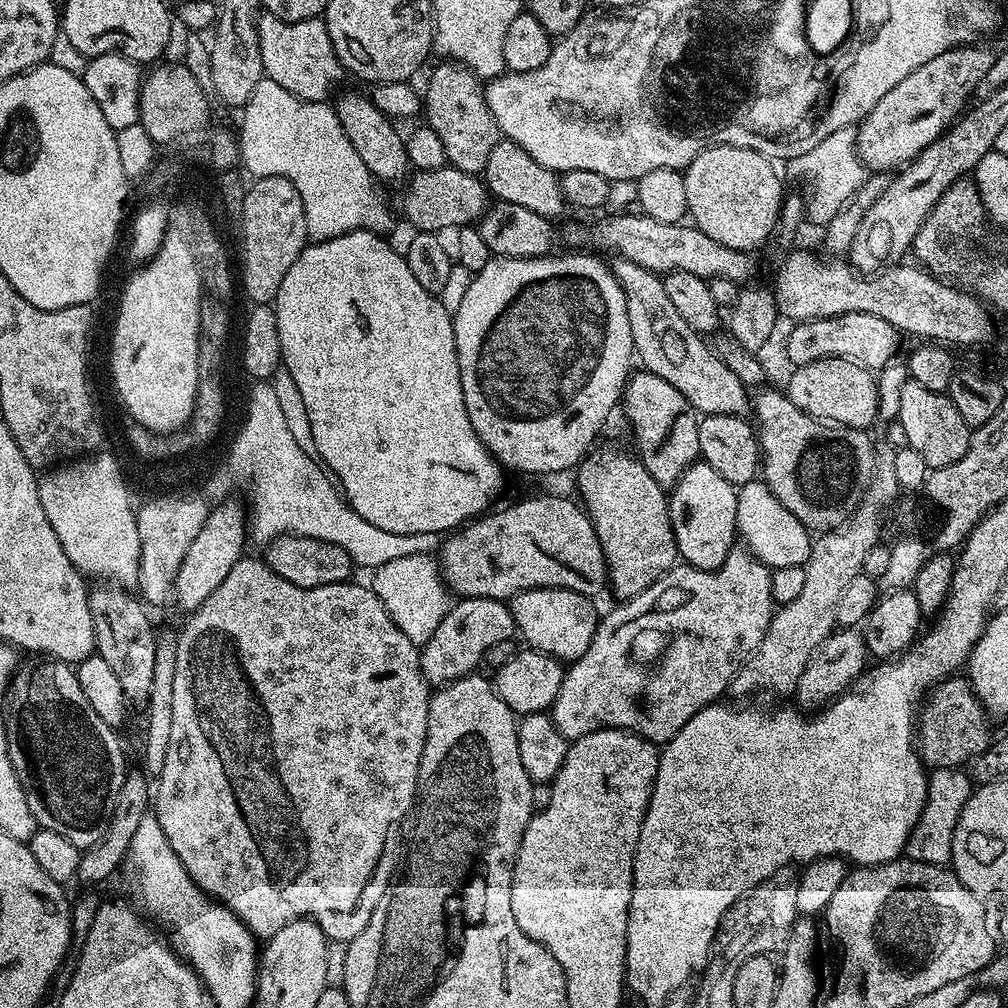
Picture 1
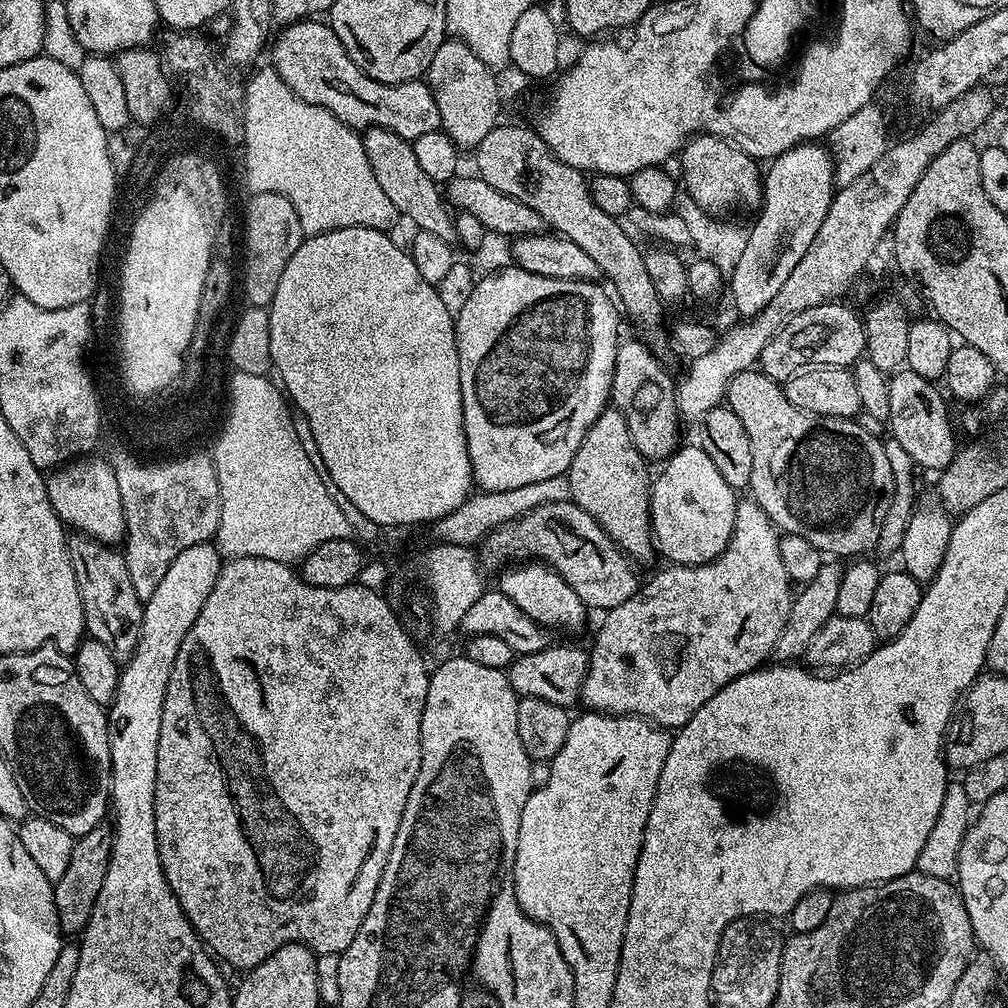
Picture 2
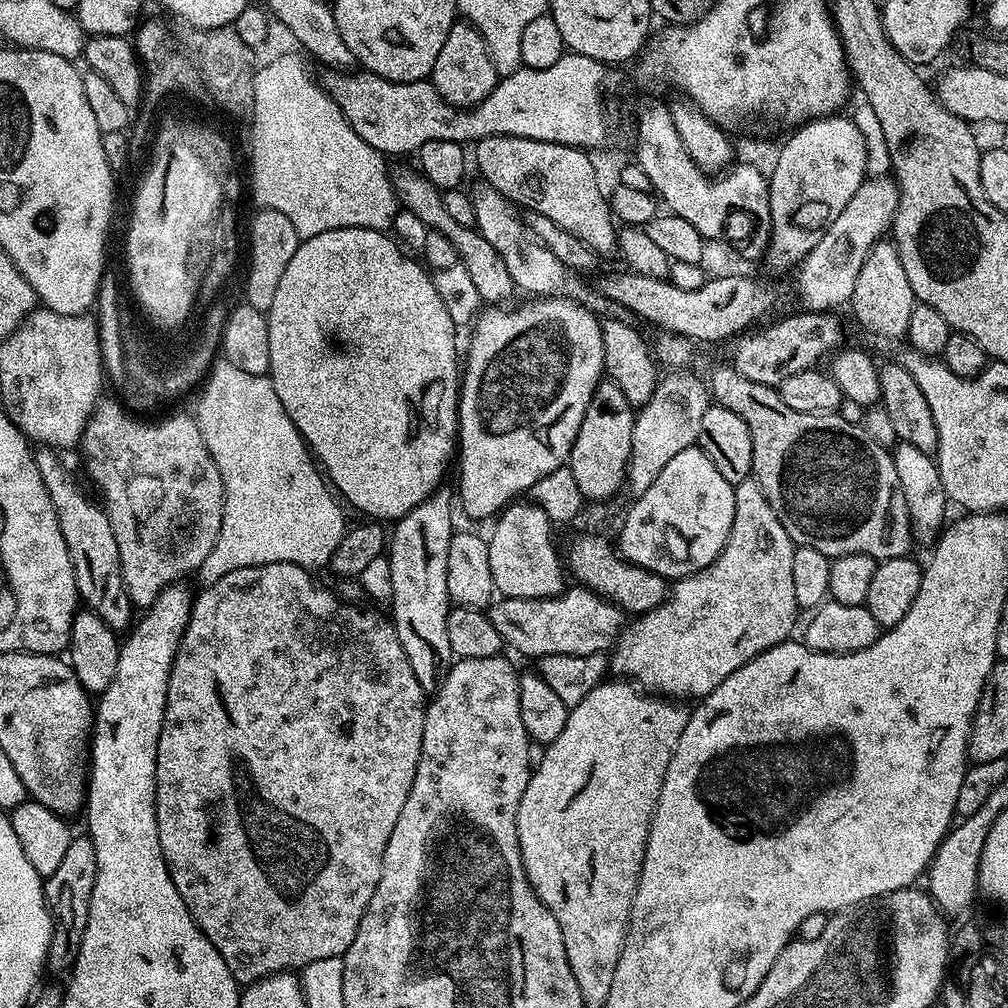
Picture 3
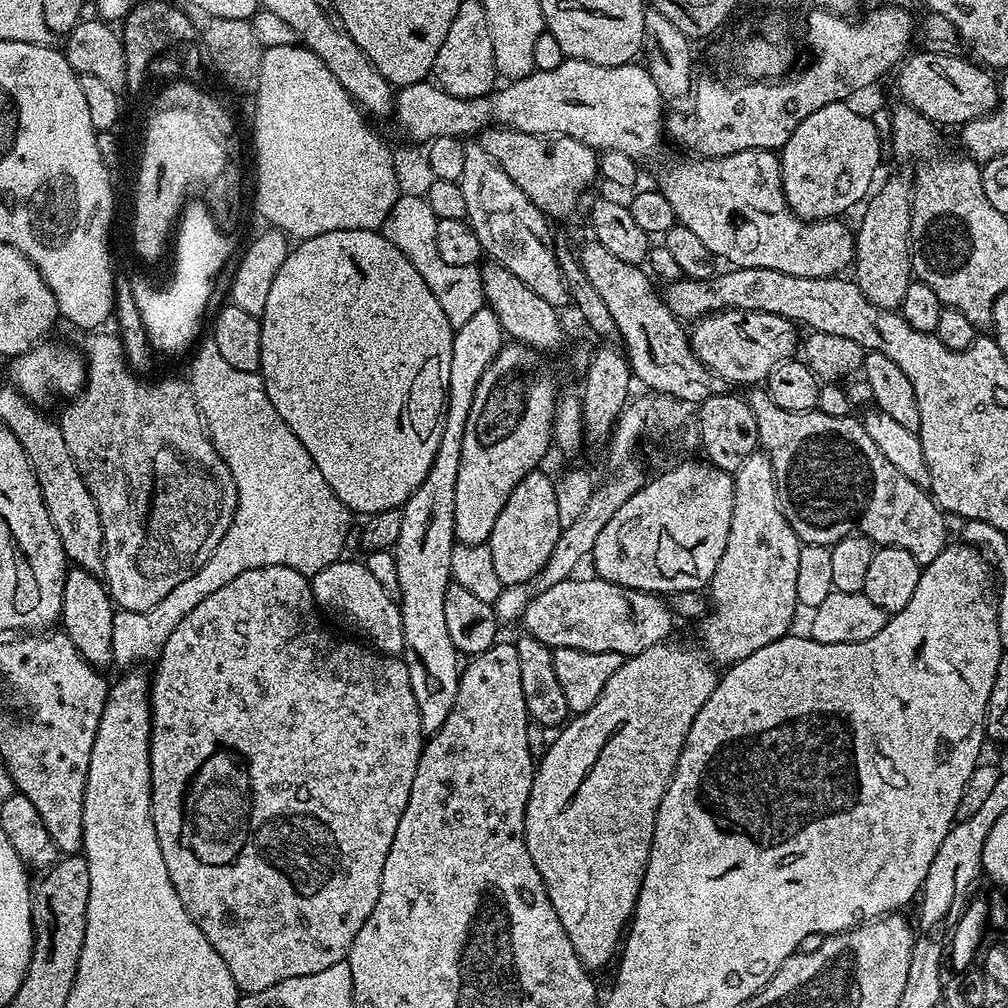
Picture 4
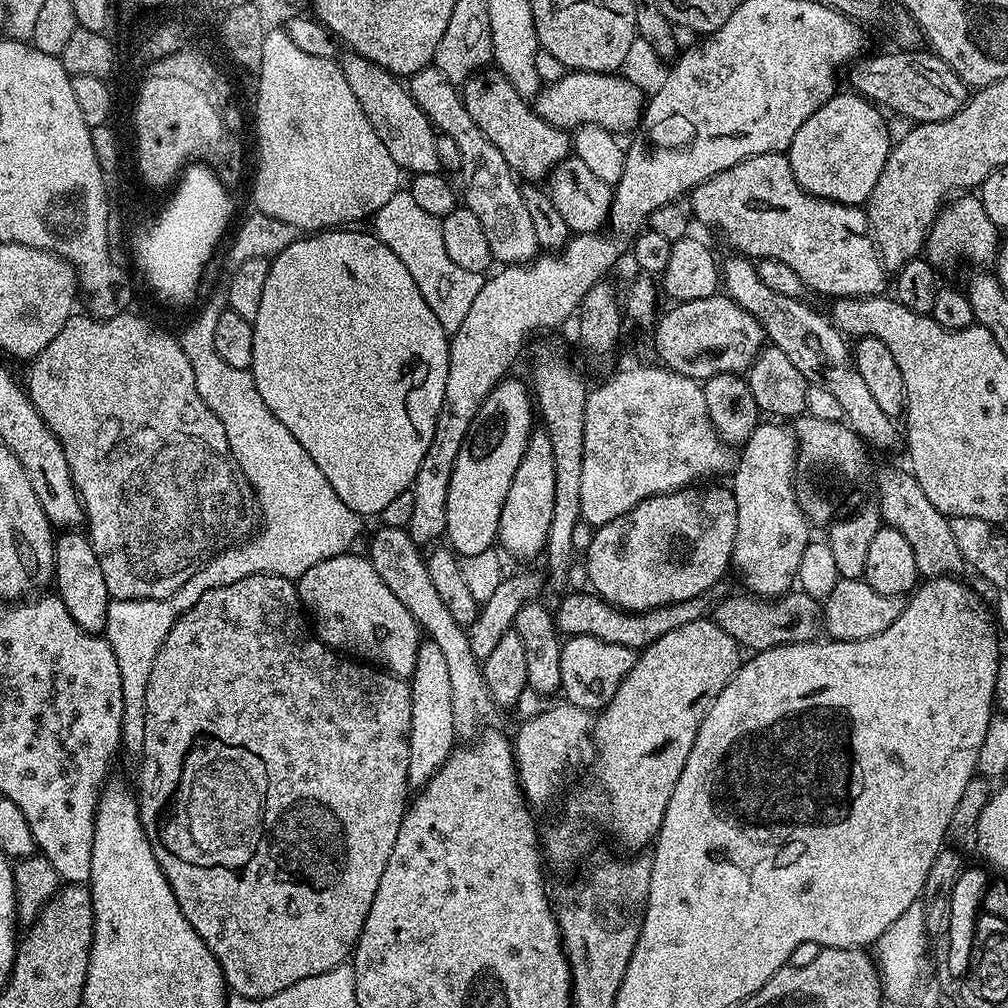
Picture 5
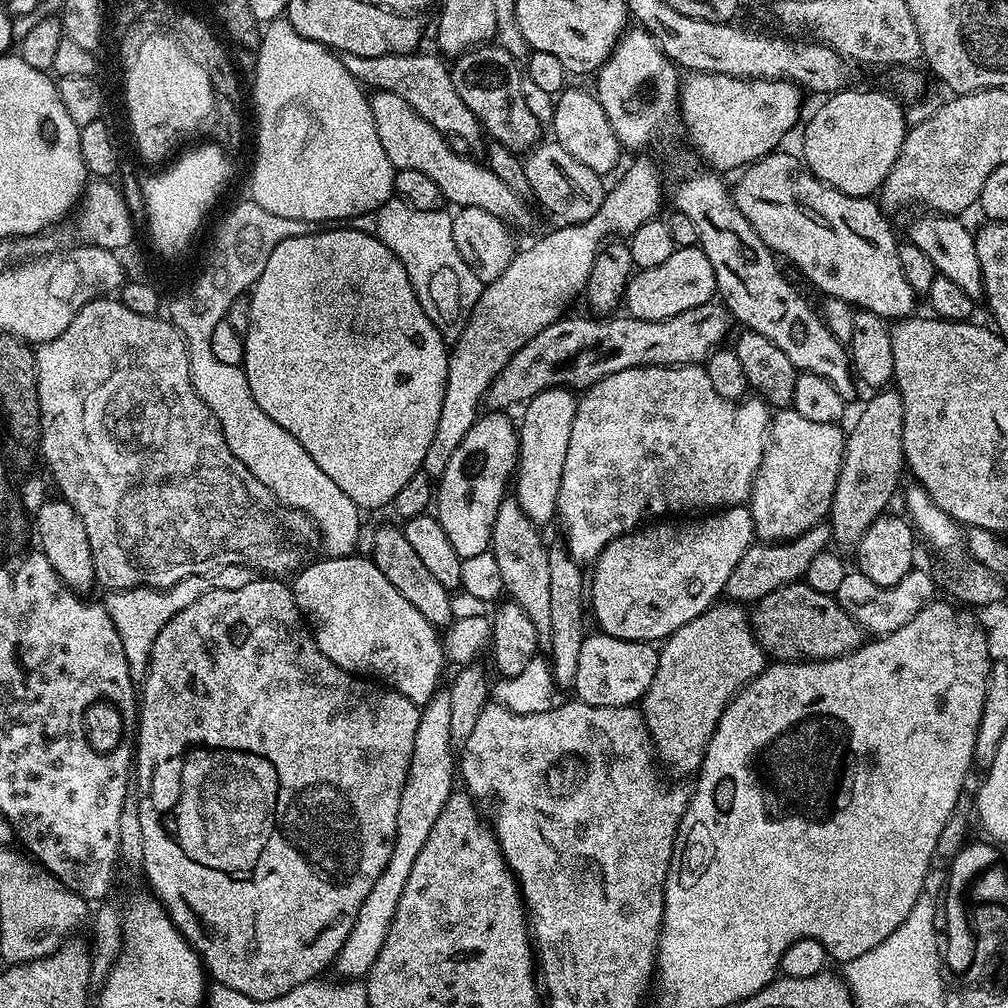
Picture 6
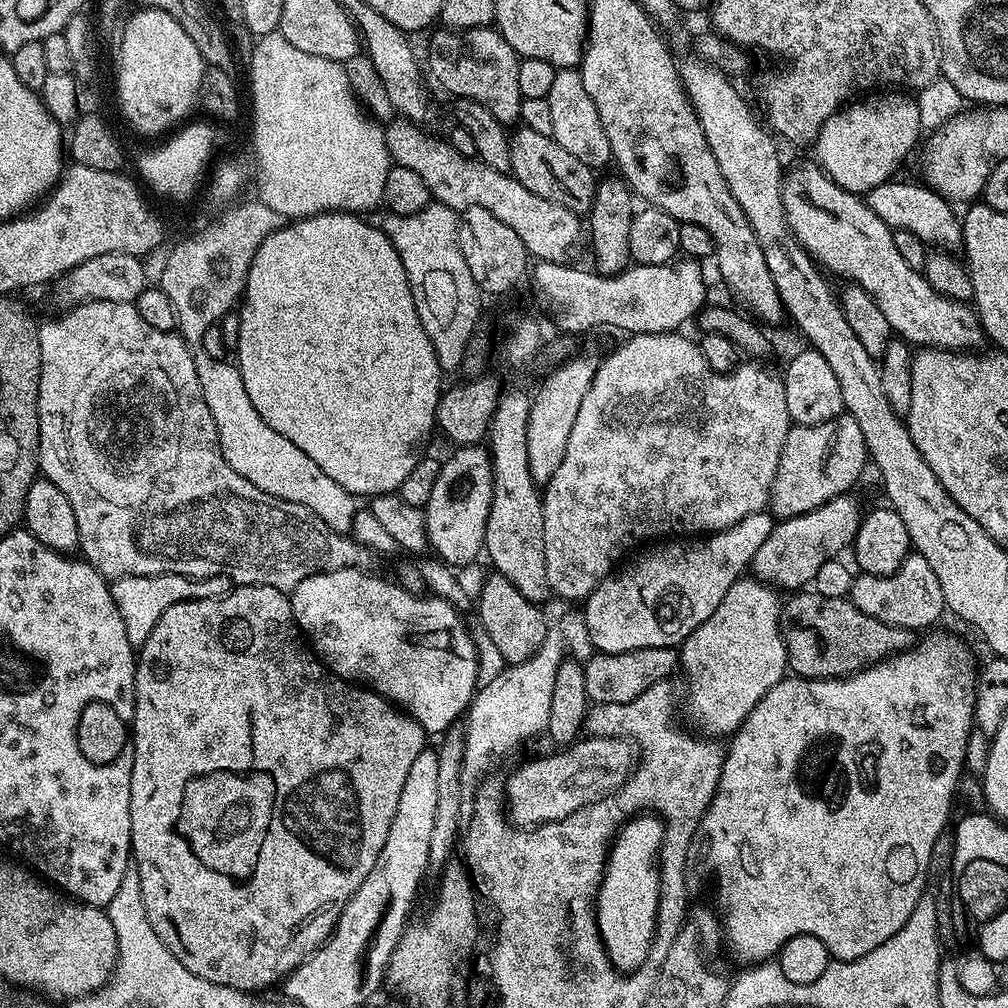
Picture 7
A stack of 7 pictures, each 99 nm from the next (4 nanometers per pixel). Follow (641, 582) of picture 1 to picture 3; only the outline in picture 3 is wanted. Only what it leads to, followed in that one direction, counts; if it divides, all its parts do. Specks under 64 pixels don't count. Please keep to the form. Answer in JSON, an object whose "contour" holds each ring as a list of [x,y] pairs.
{"contour":[[[610,378],[601,379],[600,385],[586,406],[586,415],[582,417],[582,426],[578,426],[578,438],[570,450],[566,465],[578,482],[583,499],[588,502],[604,502],[616,487],[625,483],[630,458],[630,438],[634,430],[636,412],[634,406],[618,390]]]}

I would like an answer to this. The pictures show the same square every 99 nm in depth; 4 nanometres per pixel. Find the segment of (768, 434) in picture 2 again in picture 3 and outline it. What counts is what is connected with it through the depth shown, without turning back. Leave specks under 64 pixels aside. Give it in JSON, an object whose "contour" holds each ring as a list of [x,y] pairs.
{"contour":[[[731,366],[714,369],[706,376],[706,383],[715,403],[726,410],[734,410],[734,414],[750,426],[752,476],[762,494],[766,494],[766,502],[770,502],[774,514],[778,514],[793,544],[813,548],[830,558],[870,554],[878,562],[906,556],[913,551],[912,523],[902,486],[898,482],[898,470],[894,470],[891,451],[866,434],[863,426],[846,422],[846,418],[835,411],[790,410],[773,385],[750,382],[750,378],[742,378],[742,374]]]}

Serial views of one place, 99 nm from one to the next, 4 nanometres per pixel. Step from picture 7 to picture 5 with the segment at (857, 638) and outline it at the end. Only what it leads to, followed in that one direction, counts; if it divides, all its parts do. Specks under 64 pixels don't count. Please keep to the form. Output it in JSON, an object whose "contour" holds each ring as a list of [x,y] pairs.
{"contour":[[[789,590],[783,596],[761,598],[755,594],[744,596],[727,595],[711,609],[710,618],[726,634],[730,634],[741,649],[753,653],[770,650],[774,646],[787,644],[811,644],[822,632],[821,601],[810,598],[810,594],[799,590]]]}

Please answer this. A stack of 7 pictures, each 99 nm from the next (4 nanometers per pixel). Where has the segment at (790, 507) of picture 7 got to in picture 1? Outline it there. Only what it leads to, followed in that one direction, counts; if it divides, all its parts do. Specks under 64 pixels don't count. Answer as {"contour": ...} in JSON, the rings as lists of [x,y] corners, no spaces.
{"contour":[[[733,546],[726,562],[713,572],[680,562],[642,594],[617,603],[617,608],[599,617],[586,654],[567,665],[558,698],[550,709],[554,726],[569,742],[599,728],[626,728],[657,746],[667,744],[694,714],[729,691],[746,654],[764,641],[774,611],[772,576],[747,548]]]}

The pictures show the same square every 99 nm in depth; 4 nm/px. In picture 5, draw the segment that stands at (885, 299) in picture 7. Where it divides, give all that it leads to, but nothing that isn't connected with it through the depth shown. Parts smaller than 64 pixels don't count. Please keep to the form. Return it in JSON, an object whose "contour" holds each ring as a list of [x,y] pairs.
{"contour":[[[783,152],[758,154],[754,158],[738,162],[738,166],[730,166],[730,170],[722,170],[718,174],[714,174],[709,180],[702,182],[697,188],[692,189],[690,193],[691,200],[691,215],[695,219],[697,216],[706,227],[717,228],[728,239],[728,244],[732,247],[732,250],[735,250],[741,256],[755,258],[757,261],[777,260],[778,263],[785,264],[806,287],[813,288],[816,292],[821,292],[822,295],[828,296],[827,298],[839,298],[841,296],[878,296],[885,291],[884,276],[886,277],[886,269],[880,263],[880,254],[877,252],[876,245],[872,239],[872,230],[868,226],[867,211],[863,207],[854,204],[839,204],[833,200],[823,200],[821,196],[812,196],[806,190],[802,190],[802,186],[798,186],[798,182],[794,178],[794,170],[790,170],[790,162],[788,161],[787,155]]]}

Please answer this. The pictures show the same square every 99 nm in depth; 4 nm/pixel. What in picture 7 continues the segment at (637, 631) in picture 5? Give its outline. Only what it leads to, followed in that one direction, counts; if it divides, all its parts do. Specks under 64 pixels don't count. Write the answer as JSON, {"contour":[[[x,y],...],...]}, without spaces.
{"contour":[[[852,494],[835,496],[806,514],[777,519],[766,542],[762,542],[758,554],[754,554],[751,575],[777,590],[807,589],[820,567],[844,554],[840,552],[847,553],[851,549],[862,519],[862,507],[854,497]]]}

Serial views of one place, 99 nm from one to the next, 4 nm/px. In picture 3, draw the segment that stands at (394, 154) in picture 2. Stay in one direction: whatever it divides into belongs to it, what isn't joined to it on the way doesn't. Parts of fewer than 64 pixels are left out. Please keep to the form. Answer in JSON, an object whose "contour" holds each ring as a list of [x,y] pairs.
{"contour":[[[404,170],[399,175],[396,174],[394,187],[397,199],[405,209],[416,214],[427,229],[446,234],[446,238],[450,238],[450,242],[454,242],[454,250],[458,250],[460,263],[470,273],[474,287],[478,290],[480,299],[485,305],[500,306],[505,303],[503,300],[510,299],[514,294],[517,295],[517,286],[513,278],[510,278],[510,273],[506,270],[502,258],[498,256],[498,251],[486,242],[486,238],[475,227],[459,225],[458,222],[454,222],[454,218],[443,206],[441,189],[435,188],[421,173],[414,170],[413,172]]]}

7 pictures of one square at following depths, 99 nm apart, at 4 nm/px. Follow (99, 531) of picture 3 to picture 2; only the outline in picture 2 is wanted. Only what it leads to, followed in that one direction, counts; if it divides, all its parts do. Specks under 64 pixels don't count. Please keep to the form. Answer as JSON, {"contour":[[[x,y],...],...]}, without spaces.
{"contour":[[[72,534],[68,536],[68,553],[82,598],[87,635],[102,642],[102,646],[106,646],[106,650],[110,650],[118,662],[127,662],[134,654],[142,634],[144,606],[138,594],[134,594],[134,582],[130,582],[130,570],[124,564],[123,551],[92,536]]]}

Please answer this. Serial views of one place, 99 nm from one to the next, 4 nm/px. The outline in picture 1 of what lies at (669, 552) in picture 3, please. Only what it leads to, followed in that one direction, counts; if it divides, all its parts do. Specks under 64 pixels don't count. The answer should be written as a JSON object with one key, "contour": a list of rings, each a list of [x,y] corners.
{"contour":[[[697,462],[691,464],[670,490],[668,513],[676,539],[679,559],[698,570],[713,572],[720,568],[737,543],[736,493],[737,485],[726,482],[714,466]]]}

